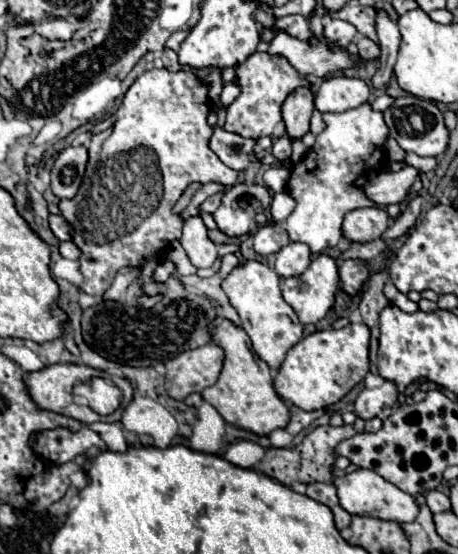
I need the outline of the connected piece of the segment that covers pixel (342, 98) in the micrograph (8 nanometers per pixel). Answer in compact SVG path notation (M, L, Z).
M333 76L323 80L317 96L315 108L319 112L345 112L357 108L369 100L369 86L359 78Z

